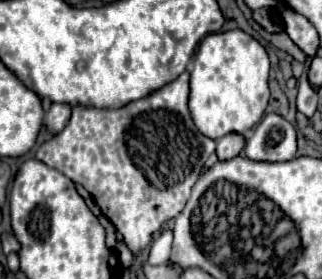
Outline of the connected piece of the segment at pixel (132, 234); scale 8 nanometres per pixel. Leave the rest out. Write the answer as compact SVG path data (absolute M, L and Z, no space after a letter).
M183 72L177 80L165 84L153 94L117 110L77 106L73 108L71 120L65 130L43 142L35 156L37 160L63 172L67 178L91 192L97 206L115 224L129 250L133 254L139 254L151 244L153 234L159 232L169 218L175 218L183 210L185 202L189 200L193 182L205 166L205 160L215 152L215 142L195 128L187 102L189 72Z

